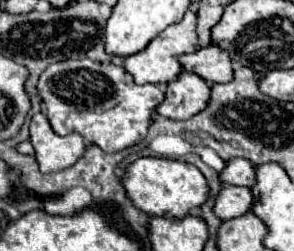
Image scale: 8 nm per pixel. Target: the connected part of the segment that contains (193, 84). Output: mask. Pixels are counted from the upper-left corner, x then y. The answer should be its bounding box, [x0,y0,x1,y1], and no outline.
[155,72,209,120]

